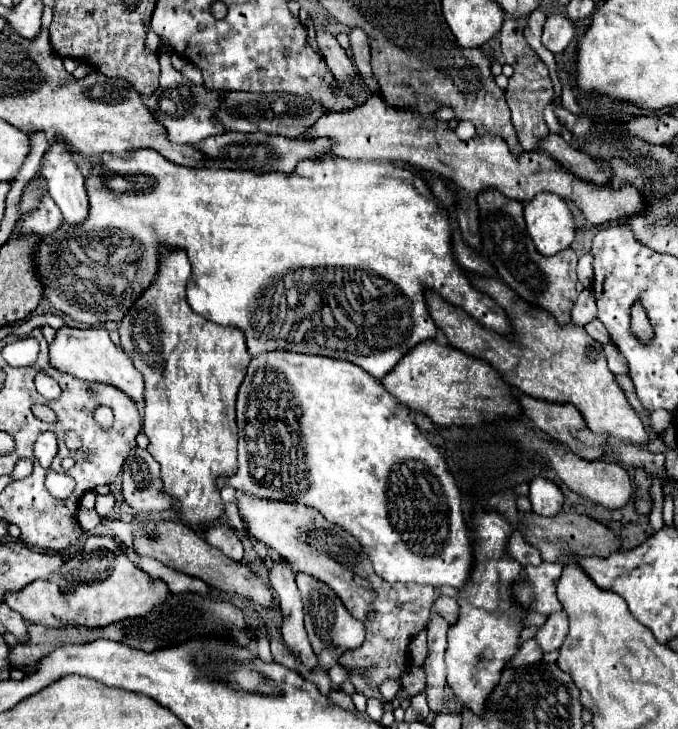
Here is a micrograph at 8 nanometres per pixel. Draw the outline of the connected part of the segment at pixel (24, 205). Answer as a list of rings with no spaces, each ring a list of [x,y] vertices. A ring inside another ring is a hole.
[[[34,178],[26,188],[24,188],[24,194],[20,198],[20,216],[24,216],[26,212],[34,210],[40,202],[40,194],[46,192],[46,182],[44,178]]]

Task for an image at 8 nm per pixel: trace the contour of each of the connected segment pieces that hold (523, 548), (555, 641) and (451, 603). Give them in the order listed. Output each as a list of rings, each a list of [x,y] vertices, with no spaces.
[[[518,530],[512,534],[512,538],[510,538],[510,542],[508,542],[508,552],[510,552],[510,556],[512,556],[514,560],[518,560],[522,566],[528,566],[528,564],[538,566],[538,564],[542,564],[540,552],[538,552],[536,548],[532,548],[532,544],[528,544],[528,542],[520,536]]]
[[[554,612],[548,616],[546,624],[538,630],[536,634],[536,642],[542,646],[544,652],[552,652],[558,650],[568,634],[568,616],[566,612]]]
[[[438,596],[438,598],[436,598],[436,604],[434,604],[434,610],[436,610],[444,620],[448,620],[448,624],[454,624],[456,618],[458,618],[458,602],[456,602],[454,598]]]

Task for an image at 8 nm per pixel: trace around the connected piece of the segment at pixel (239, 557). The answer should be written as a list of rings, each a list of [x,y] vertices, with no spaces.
[[[218,524],[206,530],[206,542],[212,544],[214,548],[222,550],[226,556],[230,556],[236,562],[244,560],[244,546],[242,540],[238,538],[238,534],[234,532],[234,528],[226,526],[226,524]]]

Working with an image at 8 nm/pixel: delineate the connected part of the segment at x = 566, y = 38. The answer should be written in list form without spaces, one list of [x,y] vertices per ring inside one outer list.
[[[560,14],[548,16],[544,24],[544,32],[542,32],[542,44],[552,54],[562,52],[570,44],[572,36],[574,36],[574,28],[566,16],[560,16]]]

